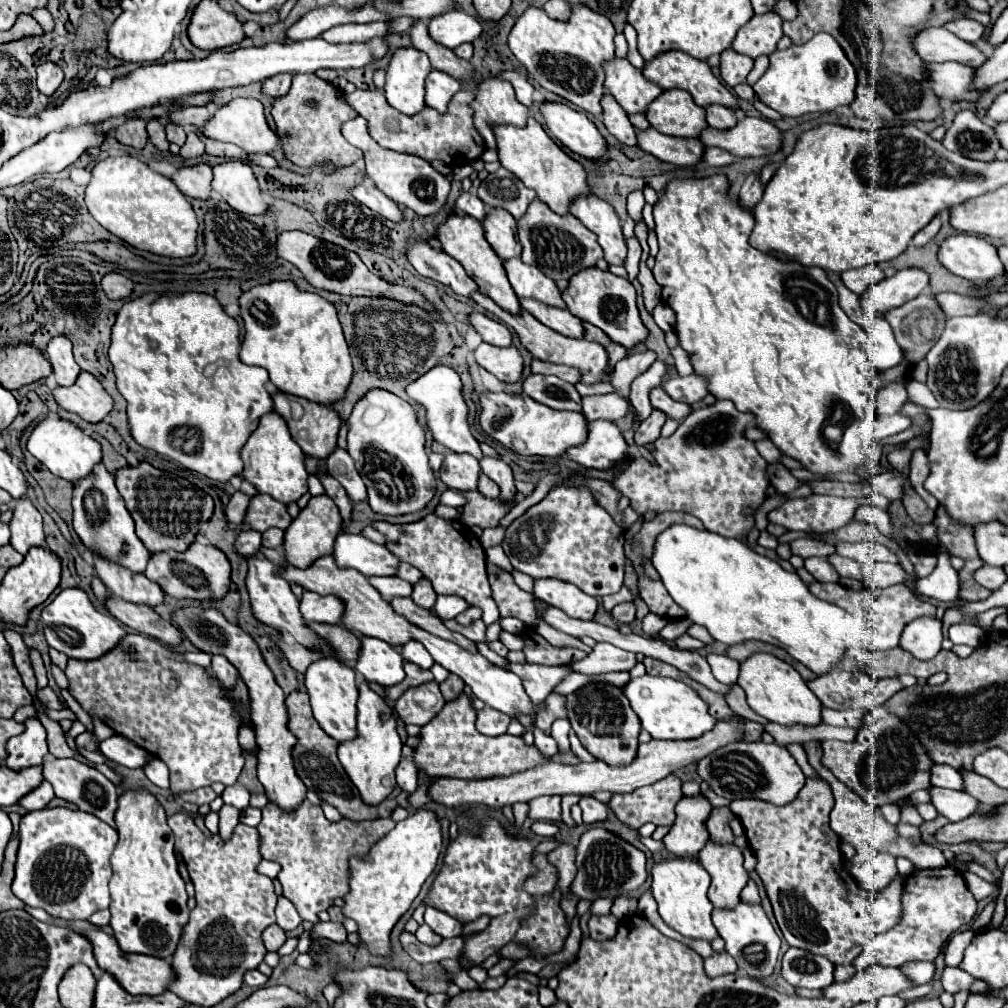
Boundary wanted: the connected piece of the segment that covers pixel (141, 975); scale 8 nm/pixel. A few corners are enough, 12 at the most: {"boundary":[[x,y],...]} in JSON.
{"boundary":[[75,929],[95,959],[131,995],[159,995],[171,985],[161,957],[121,953],[99,929]]}

